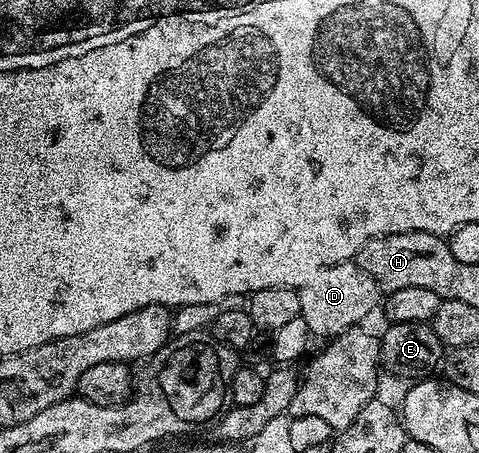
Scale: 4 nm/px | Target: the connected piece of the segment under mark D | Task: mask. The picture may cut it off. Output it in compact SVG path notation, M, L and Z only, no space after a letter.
M354 262L331 264L328 268L323 268L318 275L312 277L312 281L305 288L299 289L299 293L300 316L313 337L340 336L363 325L363 320L378 308L378 289L374 278L370 278L370 274L366 274L366 270L362 270Z

